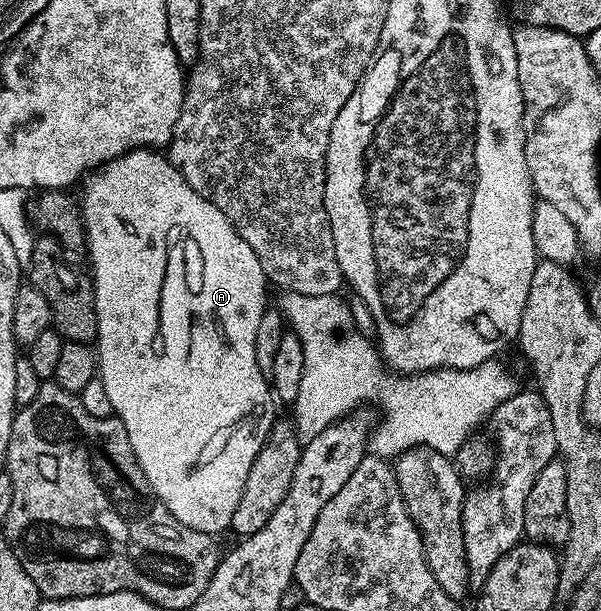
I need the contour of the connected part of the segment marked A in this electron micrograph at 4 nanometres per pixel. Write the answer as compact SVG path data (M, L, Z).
M136 147L102 169L88 174L82 187L81 218L85 228L85 252L91 258L89 275L93 280L99 330L97 377L105 385L105 394L109 396L112 412L125 425L129 441L133 445L133 453L149 485L155 490L155 495L165 505L167 514L189 529L218 536L219 531L226 532L230 528L233 509L237 509L237 501L241 501L241 489L245 489L245 477L249 477L249 469L257 453L261 453L261 445L265 445L271 426L277 418L276 400L270 394L258 399L259 391L266 392L269 387L268 376L257 365L255 352L257 325L261 325L261 317L269 307L268 277L261 269L261 261L257 261L257 253L249 249L249 241L245 241L245 237L237 233L229 217L225 217L225 213L221 213L221 209L213 205L213 201L201 197L201 193L197 193L197 189L193 189L193 185L185 181L185 177L170 158L158 150Z

